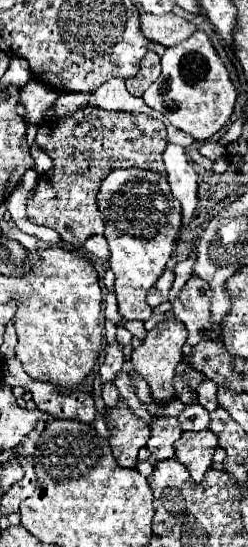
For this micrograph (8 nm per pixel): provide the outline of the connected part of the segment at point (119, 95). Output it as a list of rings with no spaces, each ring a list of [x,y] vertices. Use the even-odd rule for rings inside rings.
[[[111,79],[107,83],[103,83],[97,91],[93,91],[91,95],[87,95],[87,101],[91,105],[97,105],[101,109],[107,111],[129,111],[129,113],[147,113],[155,119],[167,121],[167,117],[155,109],[151,109],[141,97],[131,95],[125,89],[125,81],[123,79]]]

